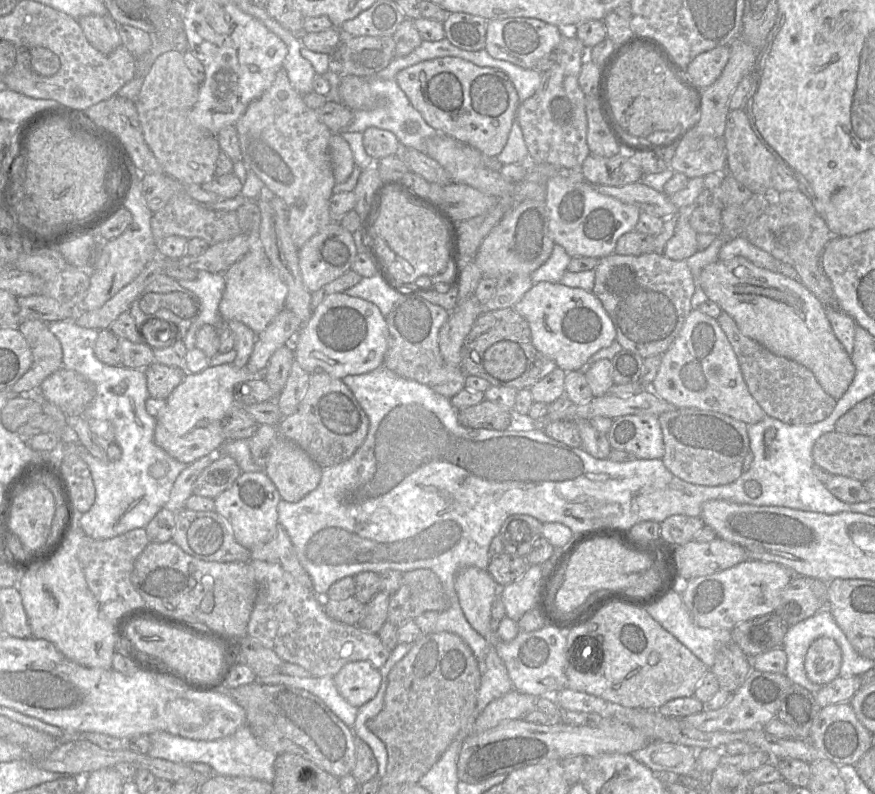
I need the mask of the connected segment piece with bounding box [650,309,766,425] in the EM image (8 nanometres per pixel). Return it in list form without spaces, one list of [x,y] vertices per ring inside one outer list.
[[[699,309],[690,312],[673,344],[662,355],[650,390],[678,408],[717,412],[747,425],[756,424],[766,416],[750,394],[737,356],[717,319]]]

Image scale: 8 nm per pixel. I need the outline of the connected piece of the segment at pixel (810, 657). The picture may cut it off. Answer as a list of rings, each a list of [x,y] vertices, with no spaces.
[[[829,637],[815,639],[809,646],[804,660],[807,677],[819,685],[826,685],[839,677],[841,665],[841,648]]]

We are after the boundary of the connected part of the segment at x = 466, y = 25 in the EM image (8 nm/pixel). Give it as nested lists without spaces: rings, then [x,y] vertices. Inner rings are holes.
[[[465,12],[449,13],[443,22],[445,38],[463,50],[482,50],[486,44],[488,21],[484,17]]]

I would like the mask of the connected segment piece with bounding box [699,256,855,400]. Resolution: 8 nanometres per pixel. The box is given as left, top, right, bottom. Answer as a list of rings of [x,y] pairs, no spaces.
[[[736,256],[707,265],[699,284],[707,296],[727,313],[739,330],[773,354],[808,368],[823,390],[839,400],[850,387],[855,366],[836,338],[824,305],[800,280],[756,266],[747,258]]]

